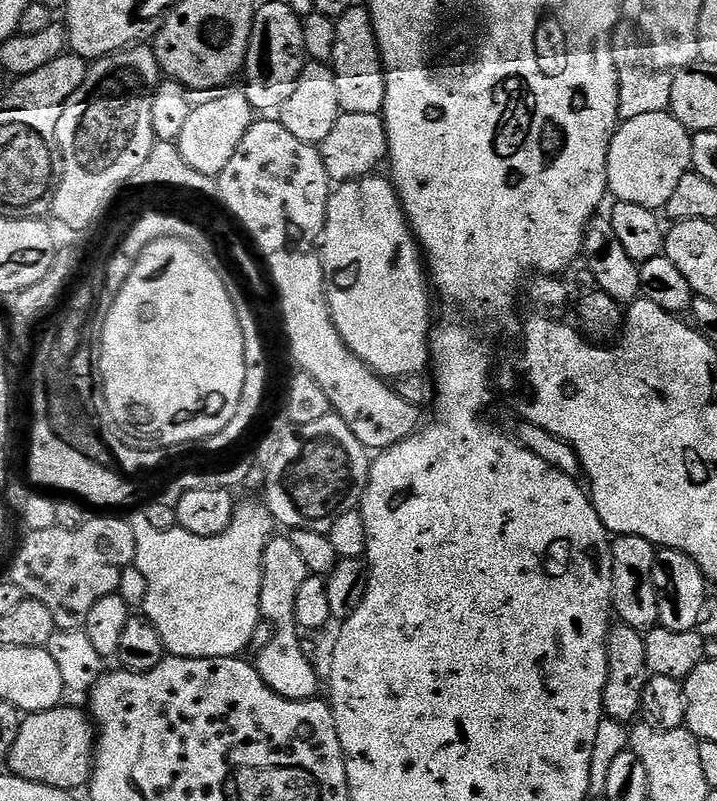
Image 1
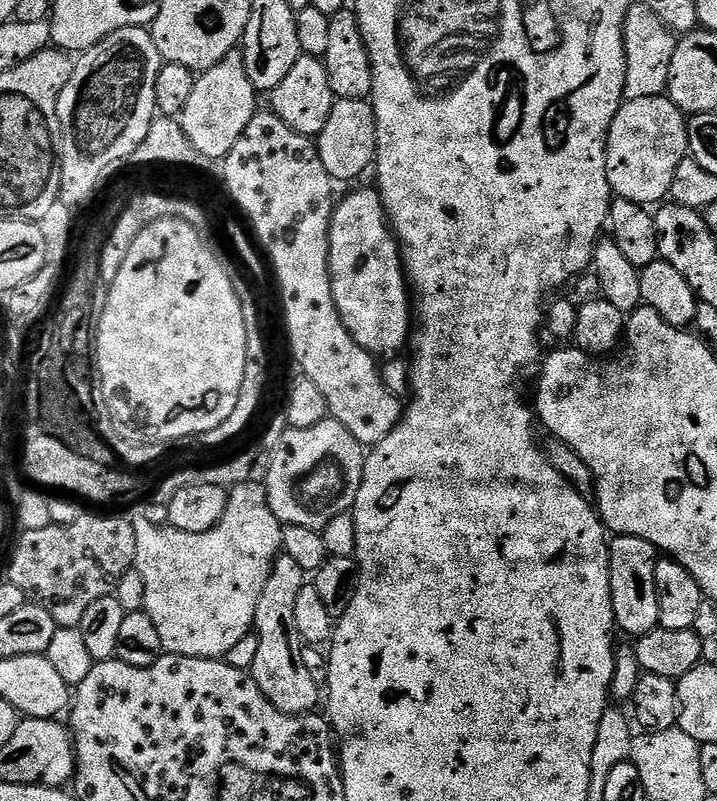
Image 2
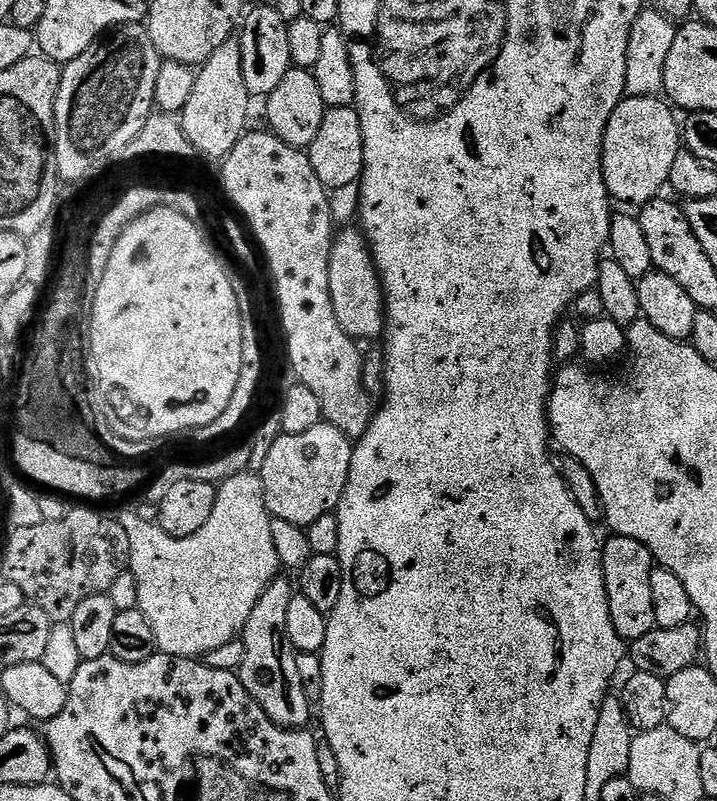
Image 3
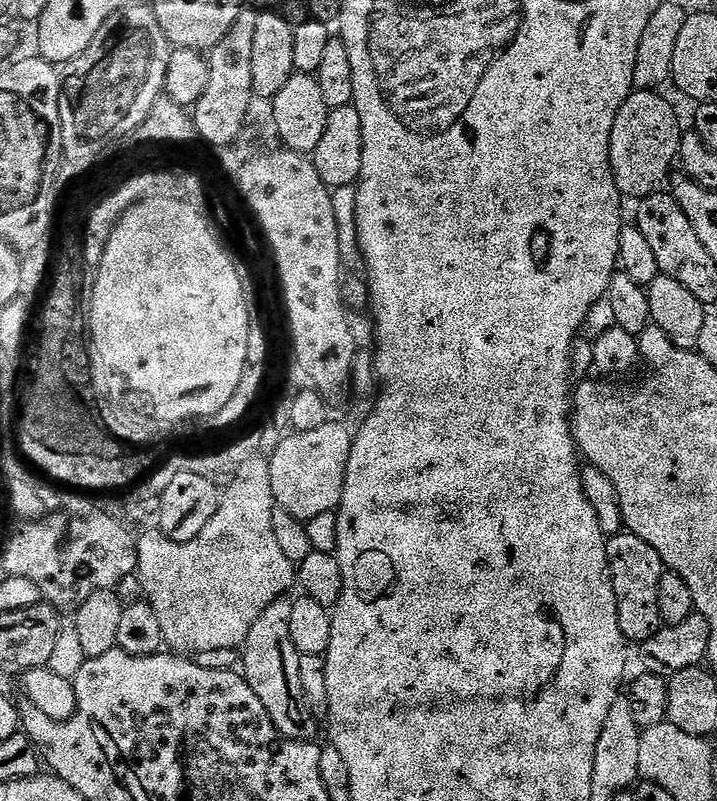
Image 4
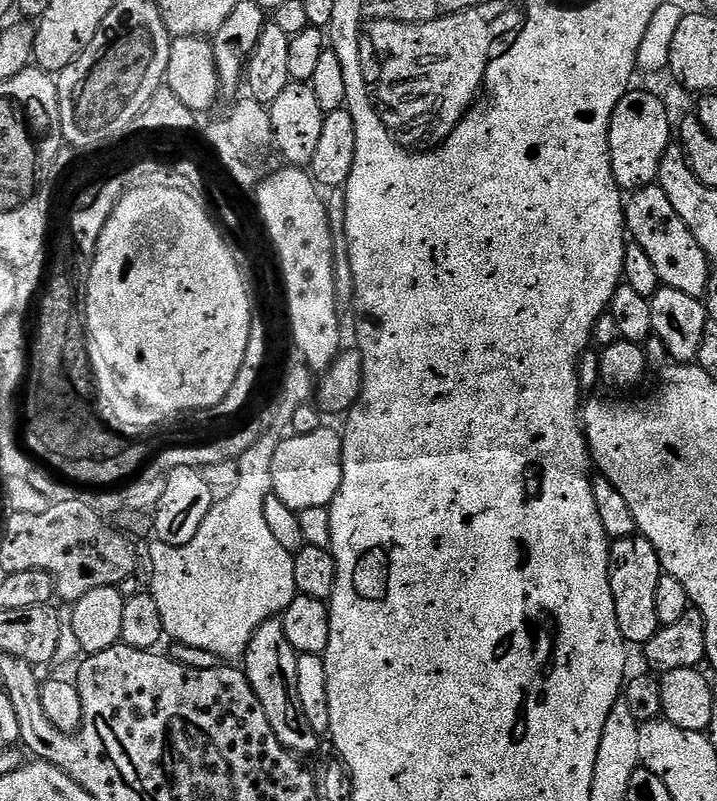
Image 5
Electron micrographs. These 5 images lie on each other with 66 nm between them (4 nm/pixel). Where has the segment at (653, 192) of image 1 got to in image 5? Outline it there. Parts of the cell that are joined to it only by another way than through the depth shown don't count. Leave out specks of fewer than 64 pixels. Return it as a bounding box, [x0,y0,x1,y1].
[610,90,674,190]

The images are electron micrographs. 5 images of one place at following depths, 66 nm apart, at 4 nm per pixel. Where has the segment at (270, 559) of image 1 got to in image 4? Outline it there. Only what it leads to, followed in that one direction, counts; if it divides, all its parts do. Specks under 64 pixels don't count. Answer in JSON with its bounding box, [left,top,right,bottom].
[242,598,317,741]

